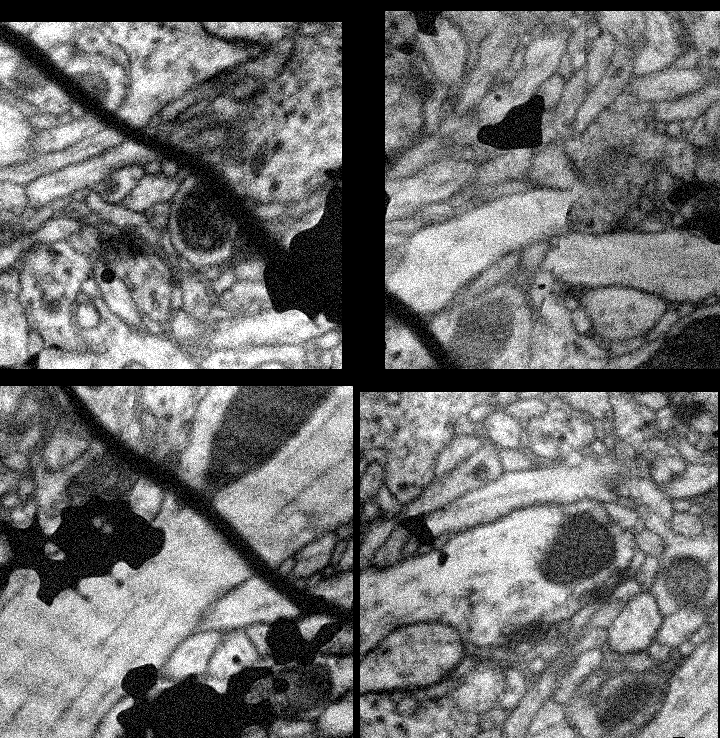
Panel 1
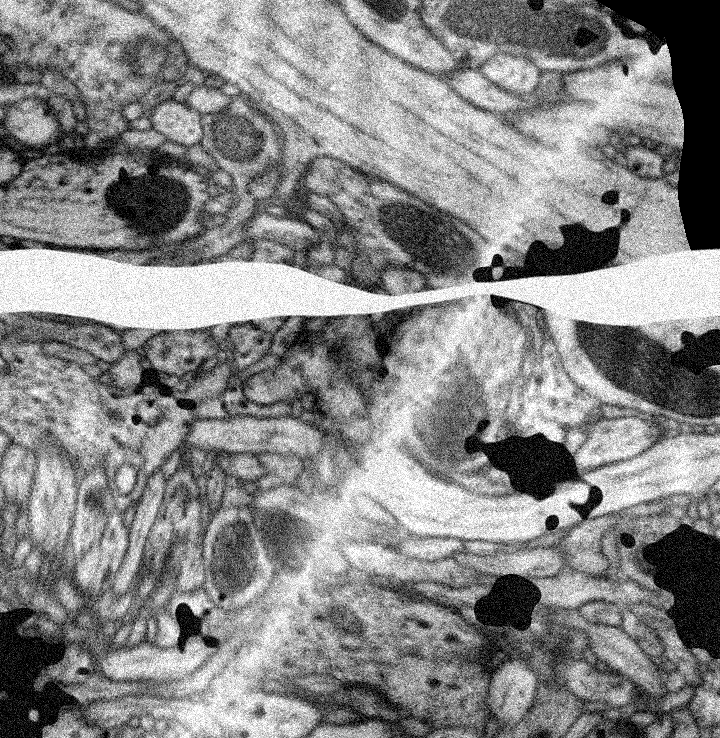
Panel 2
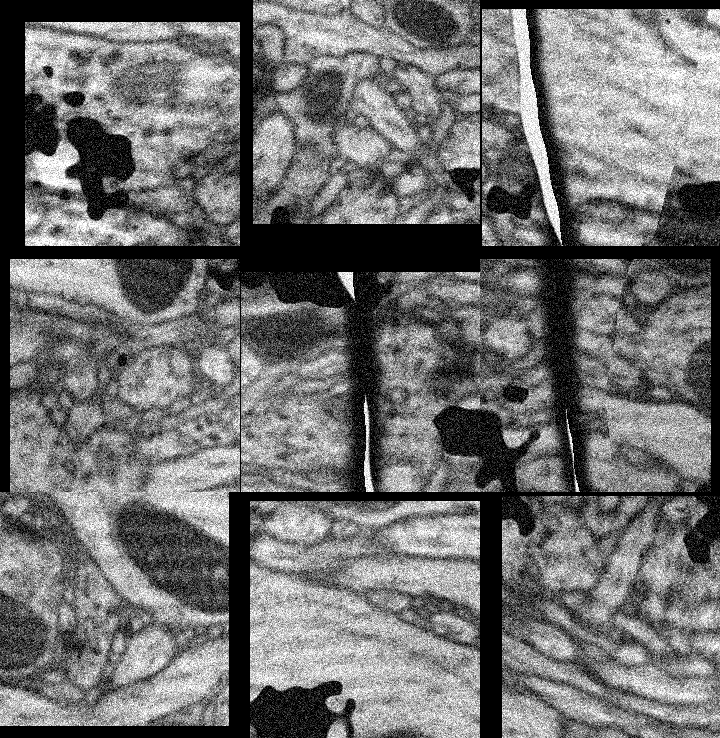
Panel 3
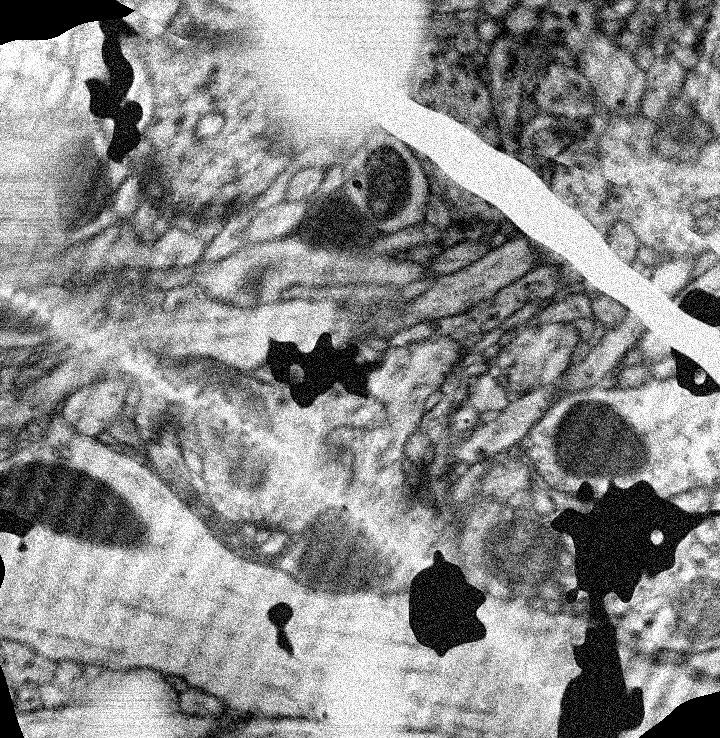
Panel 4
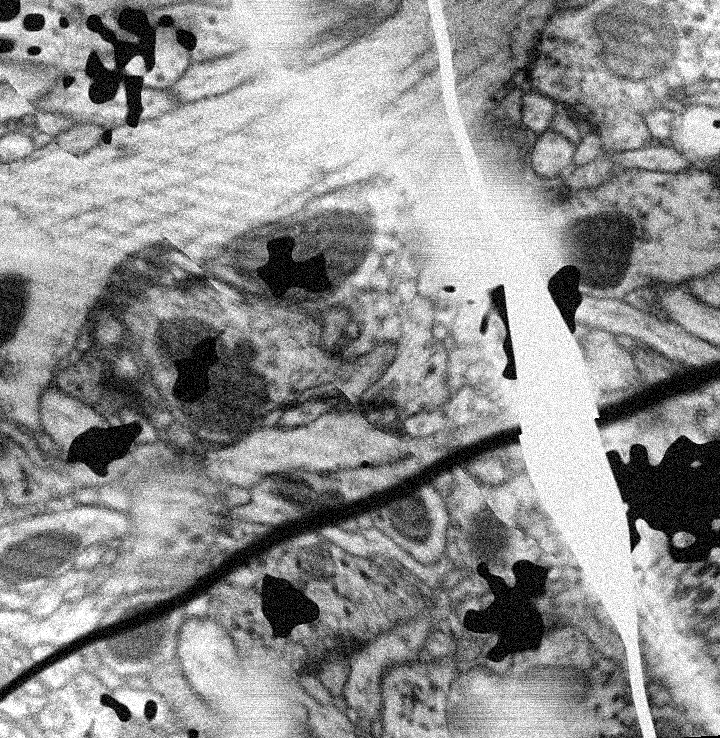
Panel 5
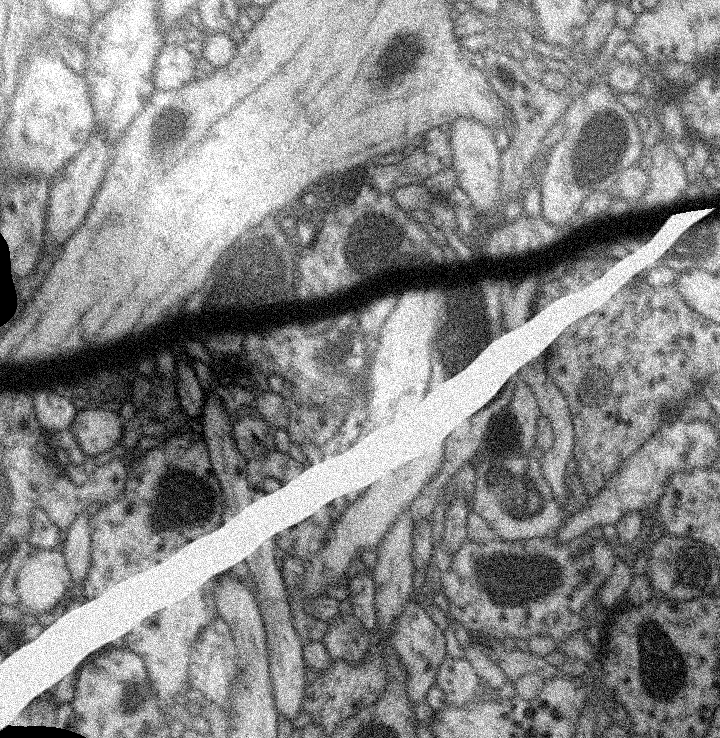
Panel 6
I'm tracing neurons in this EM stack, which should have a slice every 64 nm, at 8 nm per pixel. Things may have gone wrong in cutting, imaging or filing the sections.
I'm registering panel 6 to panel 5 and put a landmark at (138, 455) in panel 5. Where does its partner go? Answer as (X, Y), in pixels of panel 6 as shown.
(485, 219)

